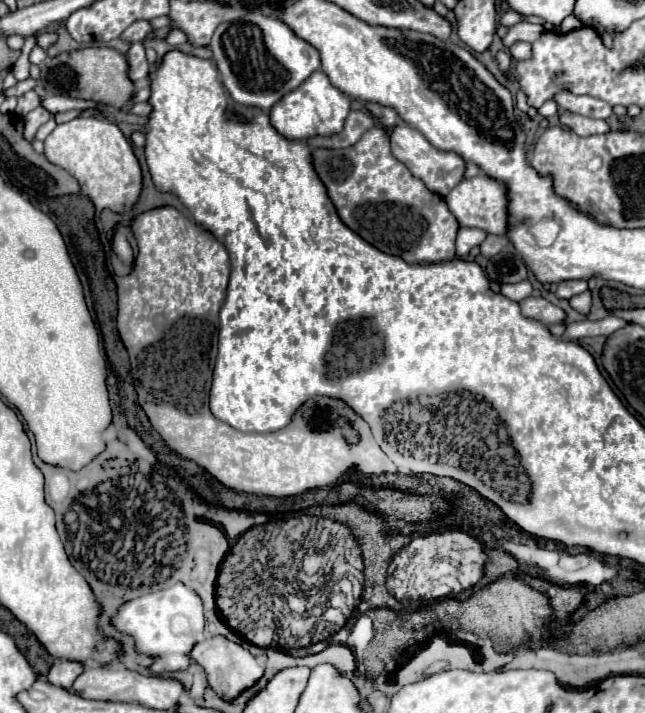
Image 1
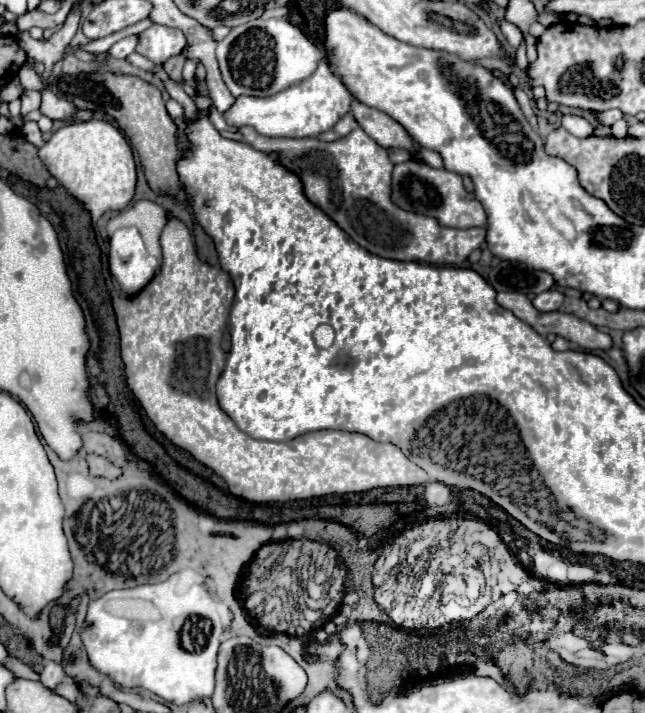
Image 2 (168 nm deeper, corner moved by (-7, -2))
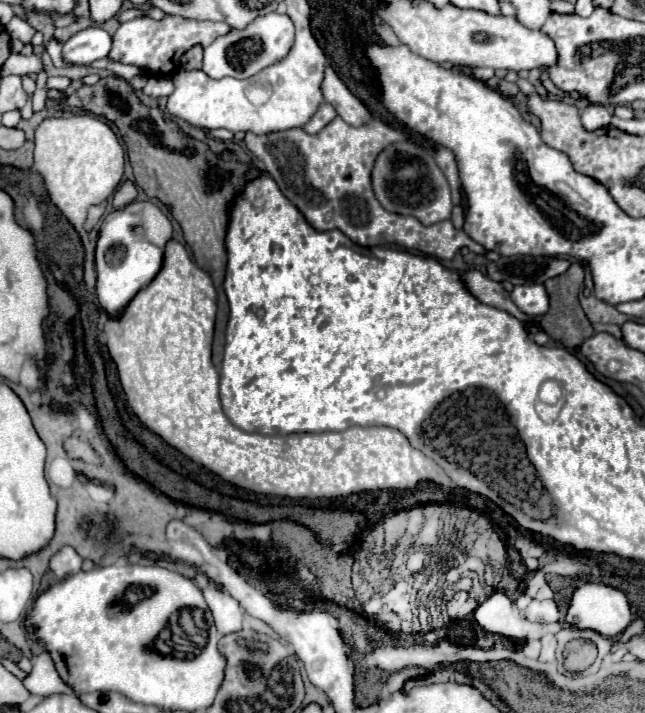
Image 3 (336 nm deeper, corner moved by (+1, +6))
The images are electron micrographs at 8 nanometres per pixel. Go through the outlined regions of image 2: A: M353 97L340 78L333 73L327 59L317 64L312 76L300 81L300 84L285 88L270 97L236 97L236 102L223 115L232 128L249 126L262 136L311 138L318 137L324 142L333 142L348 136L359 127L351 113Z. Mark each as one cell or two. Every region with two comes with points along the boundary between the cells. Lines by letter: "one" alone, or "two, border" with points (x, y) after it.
A: two, border (350, 113), (347, 112), (330, 129), (322, 131), (316, 136)

